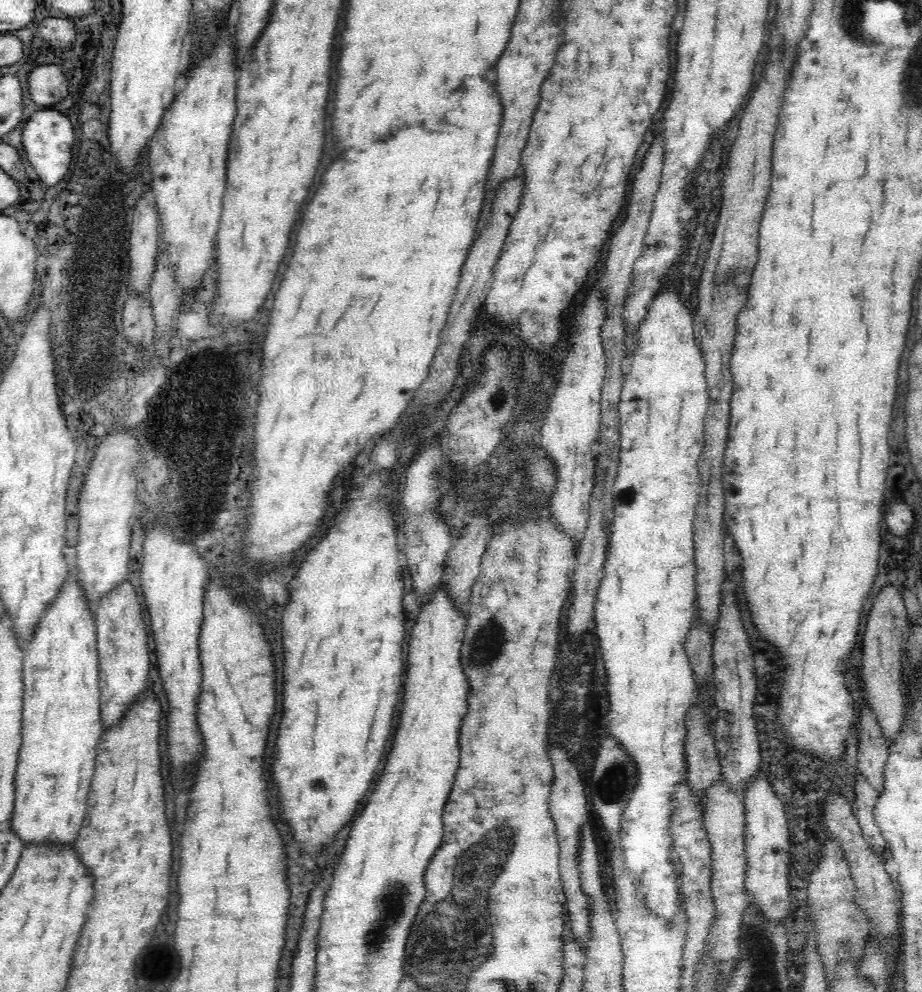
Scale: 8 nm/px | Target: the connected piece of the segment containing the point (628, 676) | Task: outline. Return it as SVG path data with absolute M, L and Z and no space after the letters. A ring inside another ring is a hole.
M664 291L651 300L648 316L644 324L639 328L639 346L630 358L627 364L623 389L619 402L620 413L620 454L619 466L616 480L613 484L612 494L614 501L614 518L611 522L609 541L607 542L607 557L604 563L604 576L599 584L599 590L596 593L594 632L598 636L598 644L602 648L602 658L606 662L608 678L610 678L610 735L622 746L626 756L630 756L636 763L636 786L632 790L632 796L628 798L622 823L620 827L620 839L624 847L624 861L626 867L632 871L636 888L644 900L644 907L651 916L663 920L665 926L672 926L674 918L678 916L680 910L680 873L678 865L674 861L673 850L673 832L670 828L670 816L672 816L672 806L670 794L674 792L676 784L680 782L678 770L686 770L687 763L687 712L691 708L692 701L696 698L696 682L694 681L694 672L691 667L685 644L693 619L693 601L696 600L696 581L694 579L693 564L693 522L696 516L695 508L699 500L699 491L701 488L701 478L699 473L699 460L705 446L705 420L708 412L708 385L705 382L704 355L701 354L701 348L696 344L696 334L694 333L694 323L692 309L684 306L684 300L680 299L680 294L672 291Z

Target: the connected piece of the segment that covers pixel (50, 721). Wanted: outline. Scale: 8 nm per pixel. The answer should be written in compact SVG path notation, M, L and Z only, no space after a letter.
M72 572L67 576L66 583L63 584L60 596L54 600L54 604L50 608L46 608L44 618L40 620L39 628L36 630L34 638L28 642L26 650L24 650L23 658L23 712L21 717L21 746L19 756L17 757L17 769L15 774L16 790L15 790L15 806L11 816L10 827L13 834L16 834L17 840L23 848L28 846L61 846L61 848L74 848L79 838L79 830L82 826L84 817L87 812L88 793L91 789L91 782L95 771L95 756L97 755L96 746L100 743L100 738L104 735L101 730L101 703L100 703L100 688L99 688L99 660L97 654L97 640L94 612L87 610L87 602L76 584L76 580L72 580Z

